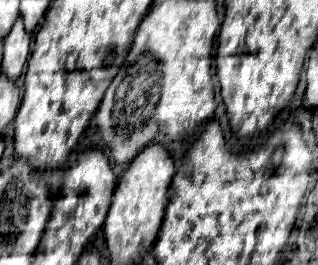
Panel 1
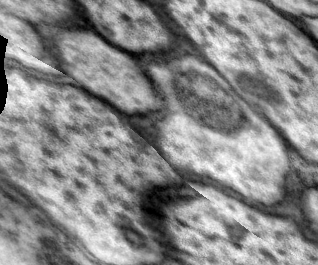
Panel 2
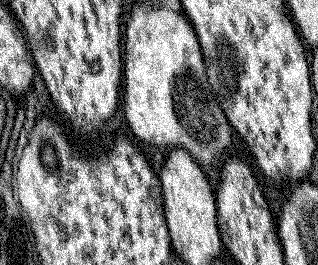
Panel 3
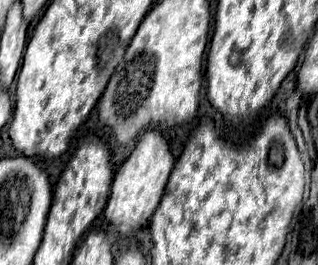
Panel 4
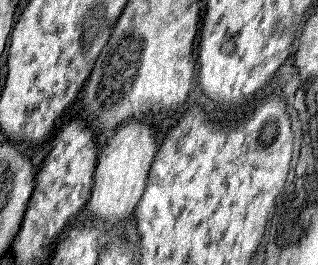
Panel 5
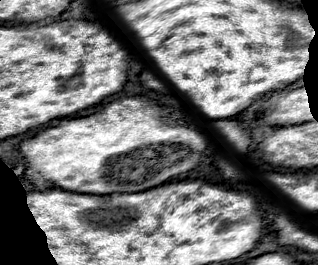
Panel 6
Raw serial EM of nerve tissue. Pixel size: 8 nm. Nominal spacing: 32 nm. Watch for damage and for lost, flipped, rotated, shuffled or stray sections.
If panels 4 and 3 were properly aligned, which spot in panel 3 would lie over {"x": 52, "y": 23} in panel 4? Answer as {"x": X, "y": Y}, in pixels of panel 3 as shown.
{"x": 289, "y": 44}

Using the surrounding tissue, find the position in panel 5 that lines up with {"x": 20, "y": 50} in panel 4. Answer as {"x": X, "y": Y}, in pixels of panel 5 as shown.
{"x": 9, "y": 29}

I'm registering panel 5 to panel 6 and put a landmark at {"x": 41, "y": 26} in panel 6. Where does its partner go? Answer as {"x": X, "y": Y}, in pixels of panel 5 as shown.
{"x": 295, "y": 31}

